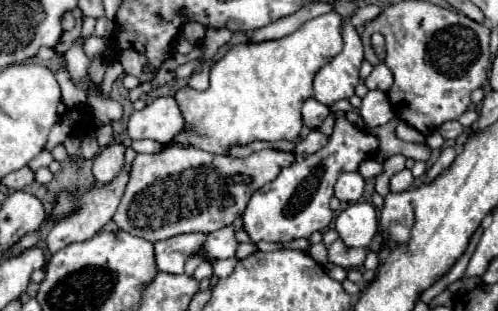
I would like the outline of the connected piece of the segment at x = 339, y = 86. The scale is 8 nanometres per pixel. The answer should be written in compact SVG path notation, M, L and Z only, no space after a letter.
M351 23L343 25L343 51L323 65L313 81L315 99L323 105L333 105L341 99L349 99L359 83L359 67L363 61L363 45Z

